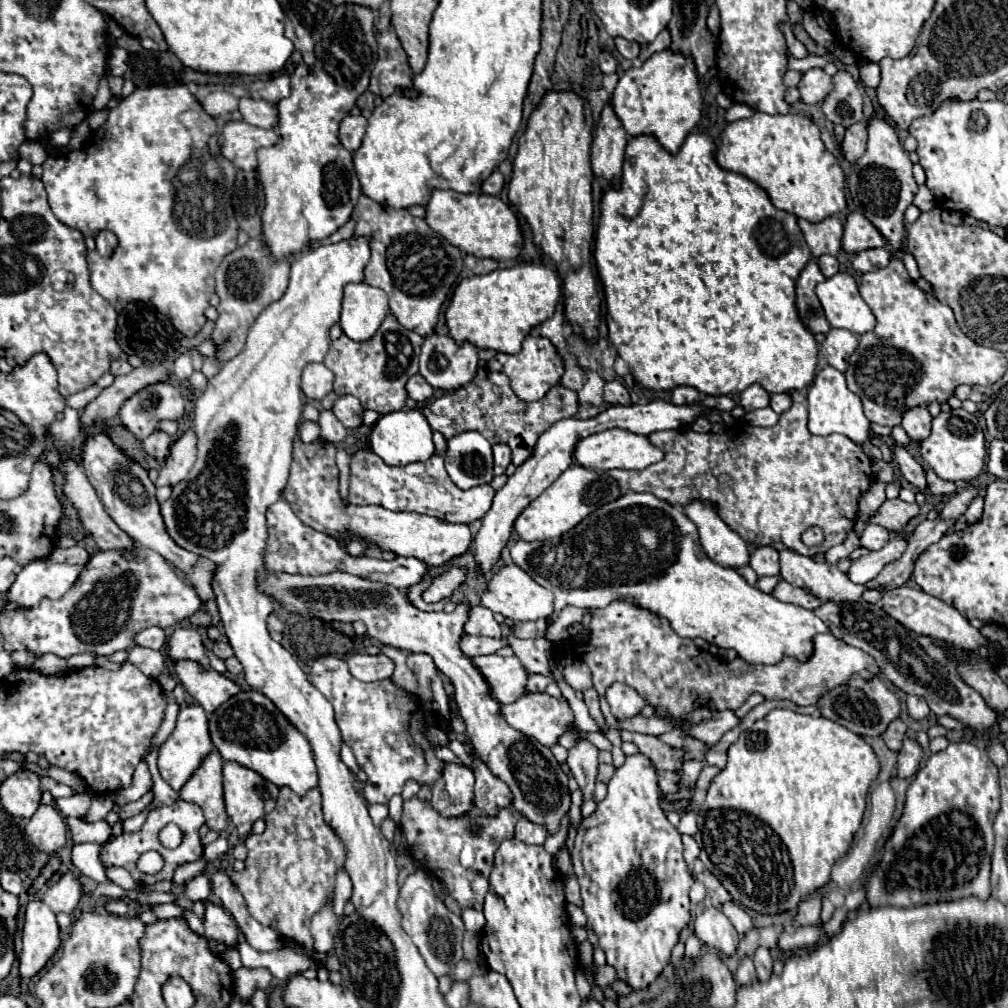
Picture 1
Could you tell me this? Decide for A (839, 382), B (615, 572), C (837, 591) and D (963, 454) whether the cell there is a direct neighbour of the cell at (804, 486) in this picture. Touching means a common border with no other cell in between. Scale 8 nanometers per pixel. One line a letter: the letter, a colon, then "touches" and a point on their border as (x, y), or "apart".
A: touches (823, 435)
B: touches (655, 497)
C: touches (799, 553)
D: apart

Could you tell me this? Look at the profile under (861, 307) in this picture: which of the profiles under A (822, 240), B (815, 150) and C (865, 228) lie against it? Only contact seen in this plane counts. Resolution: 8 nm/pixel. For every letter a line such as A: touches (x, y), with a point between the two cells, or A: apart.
A: apart
B: apart
C: apart

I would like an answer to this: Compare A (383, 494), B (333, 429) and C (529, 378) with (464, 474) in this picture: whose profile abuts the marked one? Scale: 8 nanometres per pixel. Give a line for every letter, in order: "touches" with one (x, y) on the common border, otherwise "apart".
A: touches (455, 483)
B: apart
C: apart

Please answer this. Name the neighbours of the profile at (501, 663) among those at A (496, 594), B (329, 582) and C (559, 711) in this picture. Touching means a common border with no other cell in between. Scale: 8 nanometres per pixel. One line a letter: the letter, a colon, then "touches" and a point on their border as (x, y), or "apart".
A: apart
B: touches (485, 681)
C: touches (513, 701)

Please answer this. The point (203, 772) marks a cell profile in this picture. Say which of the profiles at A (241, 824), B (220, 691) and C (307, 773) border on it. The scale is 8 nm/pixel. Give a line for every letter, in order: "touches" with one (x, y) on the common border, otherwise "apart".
A: touches (222, 793)
B: apart
C: touches (219, 754)

